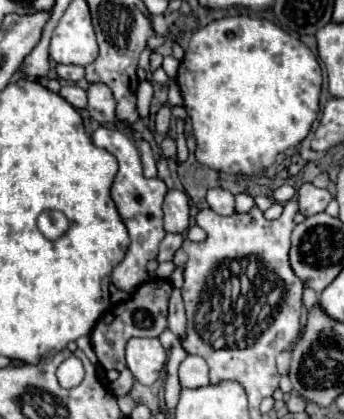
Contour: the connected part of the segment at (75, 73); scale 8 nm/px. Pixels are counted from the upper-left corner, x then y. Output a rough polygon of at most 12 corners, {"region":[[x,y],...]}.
{"region":[[56,66],[56,76],[78,82],[84,78],[82,66]]}

